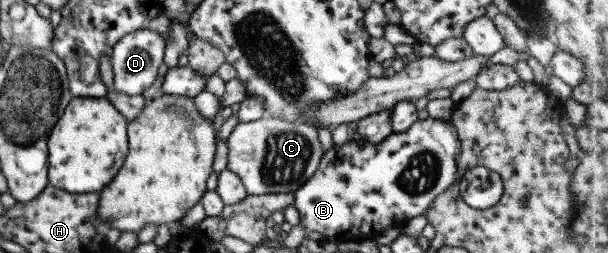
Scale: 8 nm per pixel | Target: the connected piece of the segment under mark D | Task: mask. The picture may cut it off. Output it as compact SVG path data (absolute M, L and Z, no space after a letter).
M146 27L145 30L138 30L129 33L114 45L110 59L114 76L114 86L107 88L108 92L122 93L129 97L142 95L150 88L157 79L159 67L164 62L166 41L155 31Z

